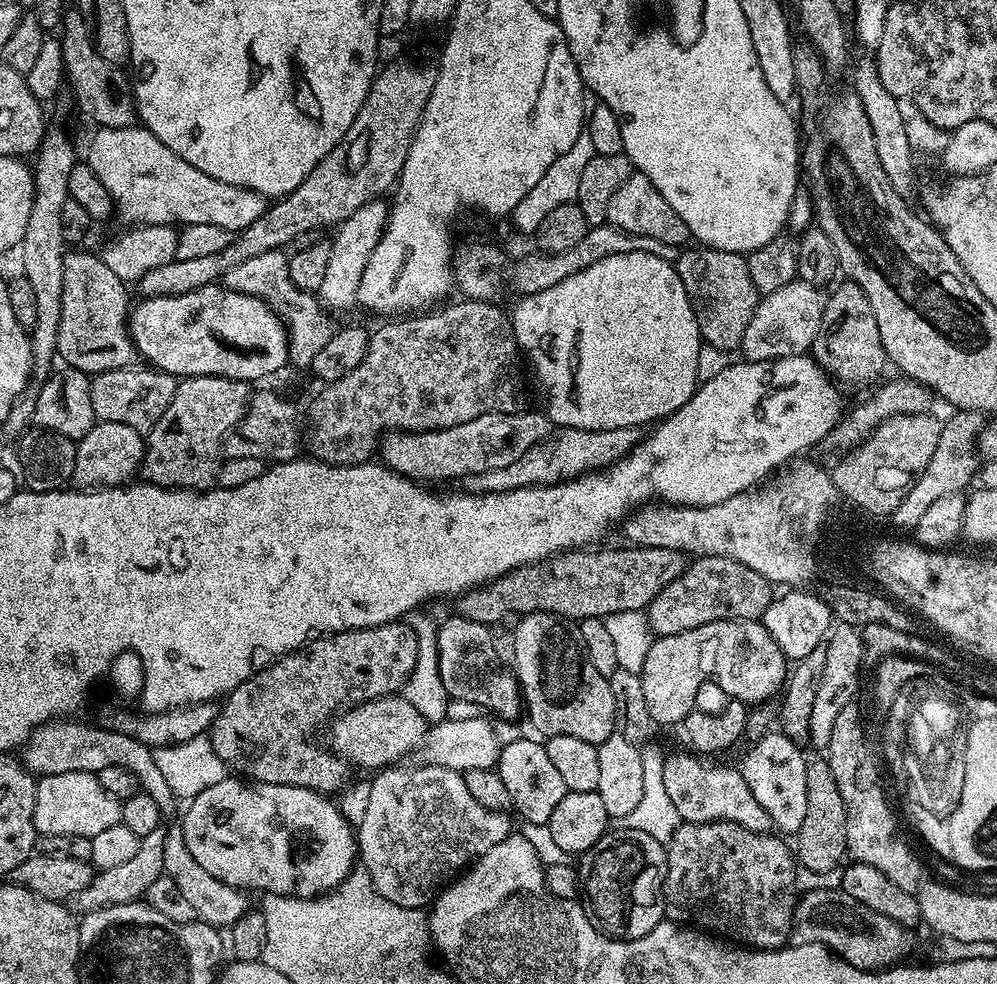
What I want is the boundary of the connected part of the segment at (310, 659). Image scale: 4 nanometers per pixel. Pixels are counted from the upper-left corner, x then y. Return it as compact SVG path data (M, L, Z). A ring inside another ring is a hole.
M393 622L391 624L383 624L377 628L352 628L349 632L334 632L305 644L303 648L298 648L289 655L273 659L267 668L263 668L261 672L256 672L246 682L242 682L232 692L229 692L219 705L216 720L210 729L213 749L217 752L218 758L233 773L239 774L241 777L247 778L252 782L298 786L299 788L309 788L321 794L333 794L332 792L338 791L340 783L344 780L344 775L350 771L349 765L327 747L324 747L325 749L319 748L315 744L316 727L324 723L324 725L327 725L337 713L347 709L349 706L364 704L367 700L376 700L379 696L391 696L399 693L403 689L410 678L410 674L414 670L414 666L418 662L418 638L416 637L416 629L411 623L404 623L408 622Z

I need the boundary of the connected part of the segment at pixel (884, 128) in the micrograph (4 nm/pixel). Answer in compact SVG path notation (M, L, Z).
M871 59L864 60L857 66L854 91L862 102L862 110L866 110L866 118L870 120L870 130L874 130L874 147L878 149L878 162L882 162L882 170L886 170L886 178L890 178L890 186L894 186L894 190L903 200L915 201L915 196L916 199L918 196L918 188L916 192L917 157L910 146L910 138L906 138L906 122L902 122L900 101L890 94L890 90L886 90L886 86L882 86L882 78L878 78L878 70Z

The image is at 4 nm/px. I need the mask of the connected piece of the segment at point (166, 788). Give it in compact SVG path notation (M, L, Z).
M60 718L55 722L40 725L32 730L32 736L22 745L22 763L29 772L40 776L50 774L70 774L71 772L91 772L99 774L106 766L122 766L130 770L140 783L140 791L150 794L158 802L161 813L168 814L175 810L178 799L169 783L158 770L154 762L153 749L147 748L138 738L122 734L113 728L92 724L74 724L70 718Z

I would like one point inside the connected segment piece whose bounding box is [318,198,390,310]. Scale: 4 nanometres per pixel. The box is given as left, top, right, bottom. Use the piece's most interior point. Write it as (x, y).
(356, 236)

